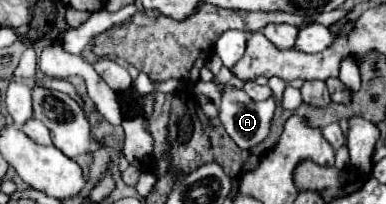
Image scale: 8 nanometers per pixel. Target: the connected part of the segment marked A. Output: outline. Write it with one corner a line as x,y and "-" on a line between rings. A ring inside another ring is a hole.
226,85
220,95
220,121
240,149
252,149
270,131
274,99
254,101
244,89

